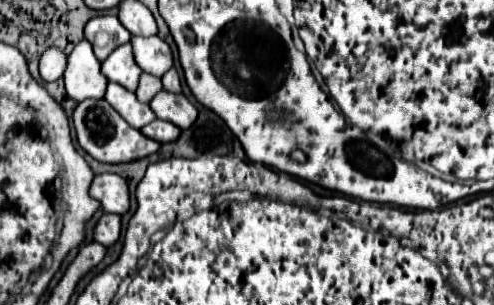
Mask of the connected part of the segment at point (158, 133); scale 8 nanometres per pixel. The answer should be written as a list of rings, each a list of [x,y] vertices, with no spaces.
[[[153,120],[151,124],[147,124],[143,130],[141,130],[145,136],[161,142],[161,144],[167,144],[167,142],[173,142],[179,138],[181,130],[171,124],[171,122],[165,122],[165,120]]]

